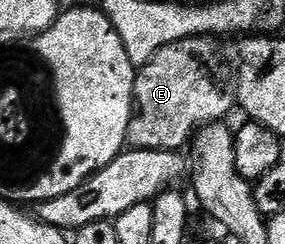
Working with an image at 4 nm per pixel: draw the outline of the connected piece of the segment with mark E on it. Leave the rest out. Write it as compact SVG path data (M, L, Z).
M207 36L184 38L162 47L153 57L138 69L136 86L132 100L134 108L130 127L128 128L127 144L133 149L167 149L169 151L183 150L183 145L193 140L198 127L205 123L216 123L228 113L228 108L234 105L234 93L220 81L212 78L212 65L208 60L215 55L216 49Z

